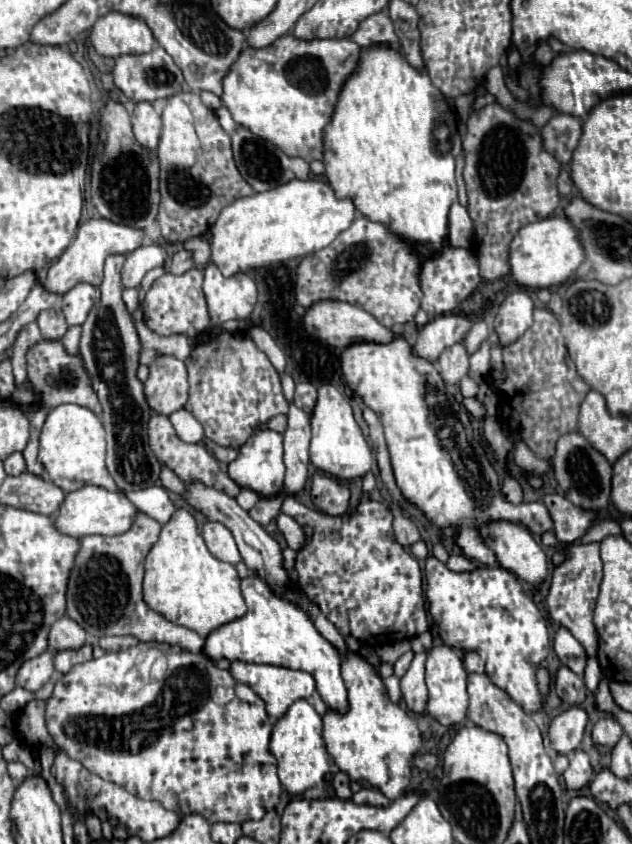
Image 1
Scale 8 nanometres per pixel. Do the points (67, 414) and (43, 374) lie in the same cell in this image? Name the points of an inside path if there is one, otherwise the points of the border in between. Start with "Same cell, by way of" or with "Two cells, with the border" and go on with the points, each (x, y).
Two cells, with the border (43, 471), (42, 464), (37, 458), (39, 438), (46, 417), (54, 407), (63, 404), (76, 404), (87, 407), (96, 415), (101, 416)

